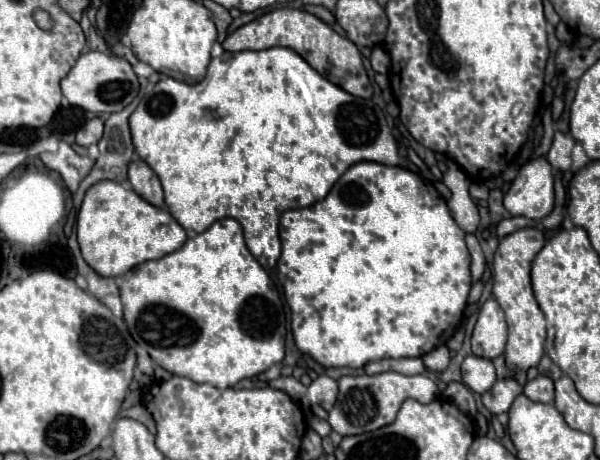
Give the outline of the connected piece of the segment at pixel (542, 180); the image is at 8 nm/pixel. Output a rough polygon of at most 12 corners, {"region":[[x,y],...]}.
{"region":[[533,158],[511,182],[511,216],[543,220],[553,210],[553,170]]}

